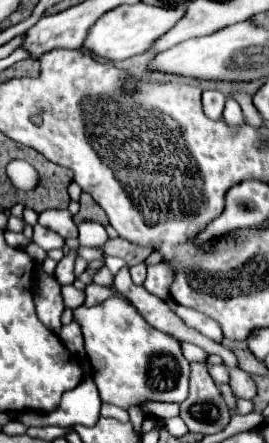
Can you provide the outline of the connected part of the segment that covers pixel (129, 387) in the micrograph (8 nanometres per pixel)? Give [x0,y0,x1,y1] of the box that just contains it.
[74,286,190,408]

